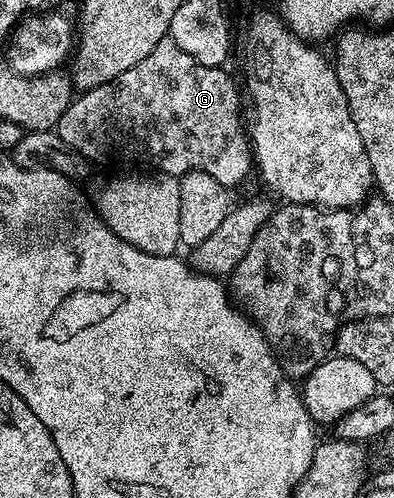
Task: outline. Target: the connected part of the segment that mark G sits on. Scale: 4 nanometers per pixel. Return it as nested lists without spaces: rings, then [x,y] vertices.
[[[169,38],[162,40],[157,42],[157,46],[153,46],[153,50],[149,50],[148,56],[141,58],[141,62],[137,62],[137,66],[129,66],[129,70],[125,70],[125,74],[121,74],[108,84],[80,91],[72,99],[71,105],[65,110],[65,114],[61,114],[57,125],[57,133],[70,148],[95,164],[96,162],[99,164],[135,164],[138,160],[148,160],[155,167],[152,169],[158,170],[162,175],[181,177],[187,172],[204,172],[205,174],[213,174],[213,178],[217,178],[217,182],[222,184],[224,188],[234,189],[234,184],[241,183],[250,174],[251,168],[253,172],[253,147],[248,133],[245,131],[245,124],[239,121],[239,88],[235,85],[234,78],[227,71],[226,67],[201,66],[201,62],[197,62],[197,58],[185,54],[185,50],[181,50],[181,46],[177,46],[177,42],[173,42]]]

